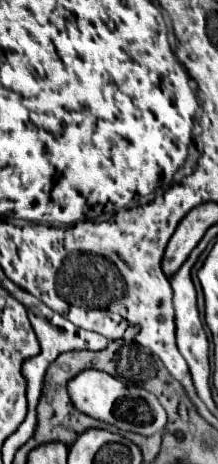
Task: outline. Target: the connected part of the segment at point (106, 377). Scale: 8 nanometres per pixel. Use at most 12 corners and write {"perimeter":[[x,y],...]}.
{"perimeter":[[99,369],[69,381],[81,413],[153,435],[167,413],[153,393]]}

